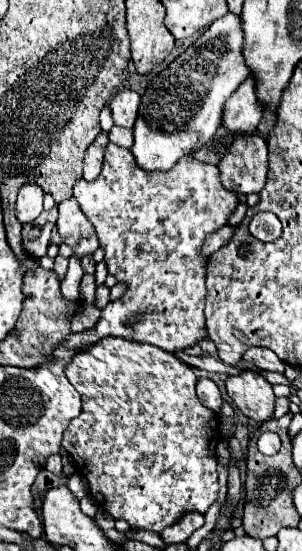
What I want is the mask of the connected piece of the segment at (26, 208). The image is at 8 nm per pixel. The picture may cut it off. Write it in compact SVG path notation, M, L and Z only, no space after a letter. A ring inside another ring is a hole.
M26 183L18 191L18 201L16 201L16 217L20 223L30 223L34 221L40 211L42 211L42 197L44 191L36 183Z

